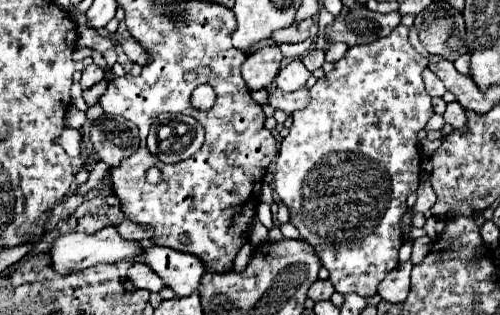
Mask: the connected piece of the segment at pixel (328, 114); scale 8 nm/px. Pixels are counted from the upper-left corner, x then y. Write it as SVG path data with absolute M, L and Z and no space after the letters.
M399 25L399 27L393 29L391 35L383 37L383 39L377 39L375 43L349 47L347 55L335 63L335 69L329 75L317 79L317 83L311 87L311 103L305 109L295 111L291 115L293 117L293 125L289 127L289 135L281 141L279 155L275 159L275 181L273 181L275 187L273 189L277 191L279 199L287 205L289 215L291 215L289 221L299 229L301 239L307 241L309 245L313 245L313 249L319 255L321 263L331 273L331 283L333 283L335 291L343 293L343 295L345 293L357 293L357 295L363 295L363 297L375 295L377 293L377 285L385 279L385 275L389 271L393 271L399 265L397 253L399 253L399 247L403 245L403 237L401 237L401 229L399 229L399 219L401 219L401 215L407 209L407 205L405 205L407 195L417 191L419 181L421 181L421 161L419 161L421 153L419 153L417 131L427 125L429 117L433 115L433 107L431 107L431 97L425 91L425 83L423 83L423 77L421 77L423 69L427 67L427 59L423 55L419 55L409 45L407 33L409 33L409 29Z

